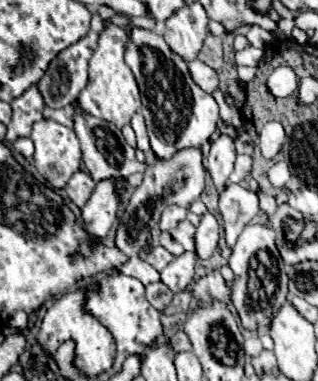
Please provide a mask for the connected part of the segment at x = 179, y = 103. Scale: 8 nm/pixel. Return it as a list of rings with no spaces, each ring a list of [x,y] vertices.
[[[126,25],[128,45],[124,53],[126,65],[132,69],[142,95],[142,115],[150,137],[150,147],[158,159],[170,159],[186,147],[202,147],[216,131],[218,103],[206,95],[188,73],[188,63],[170,51],[164,37],[156,31]]]

